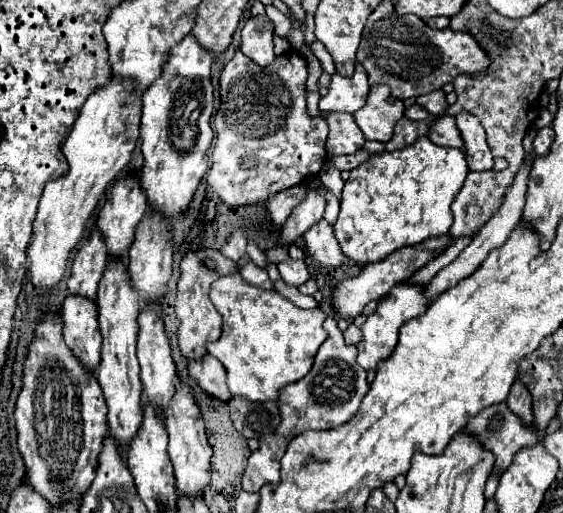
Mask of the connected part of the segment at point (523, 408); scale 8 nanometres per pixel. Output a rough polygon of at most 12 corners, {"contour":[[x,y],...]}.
{"contour":[[520,379],[506,403],[522,421],[532,423],[532,395]]}

